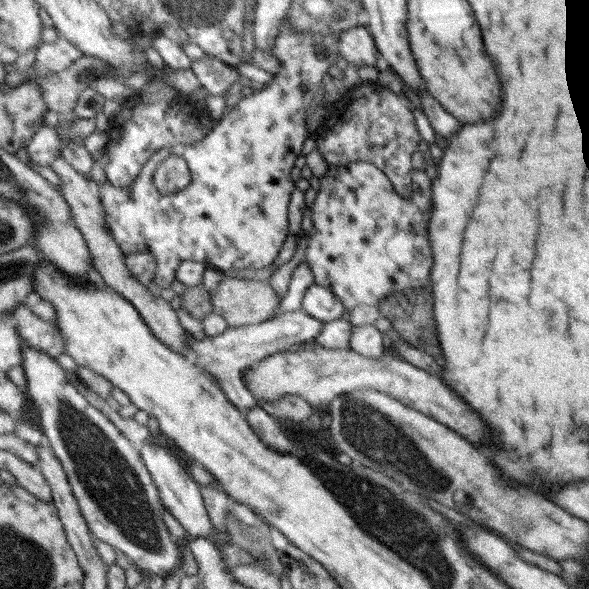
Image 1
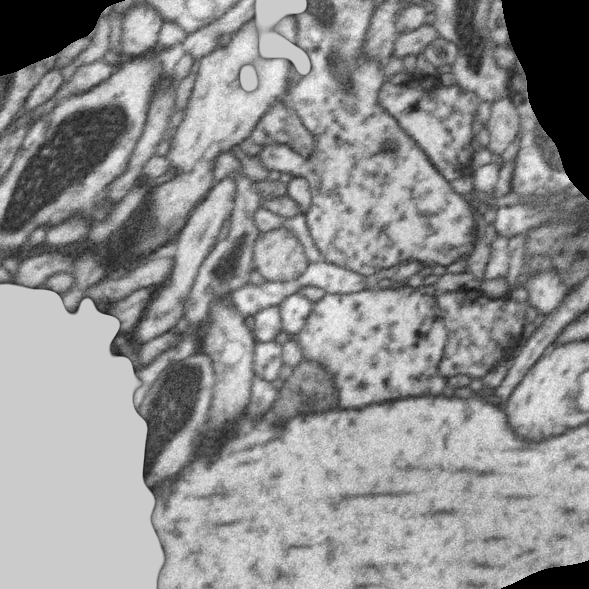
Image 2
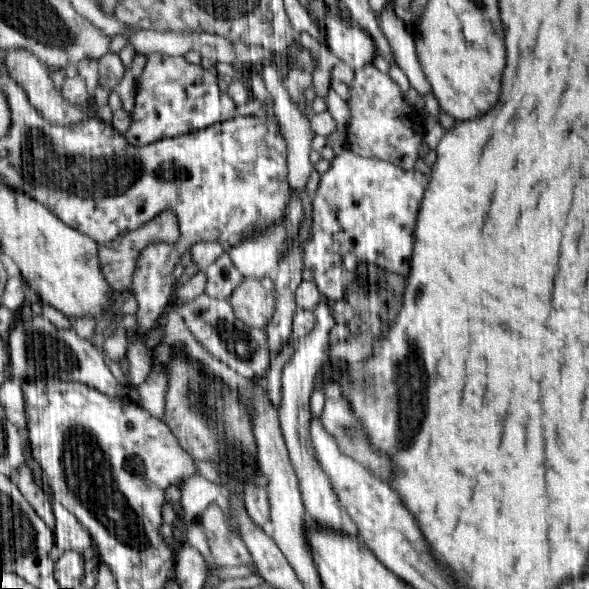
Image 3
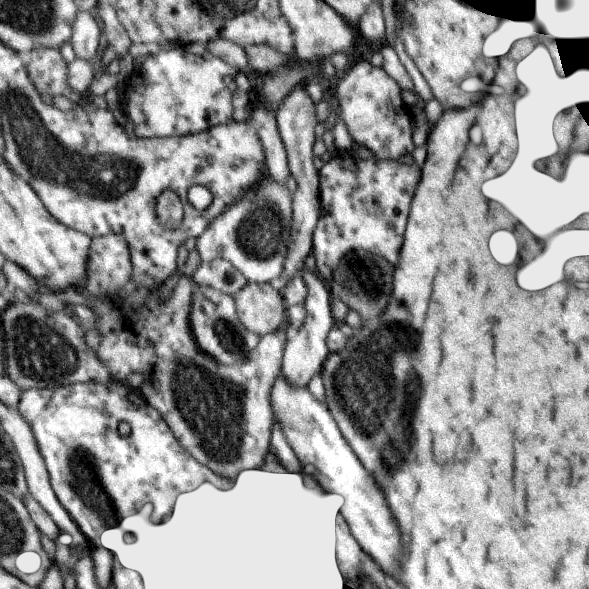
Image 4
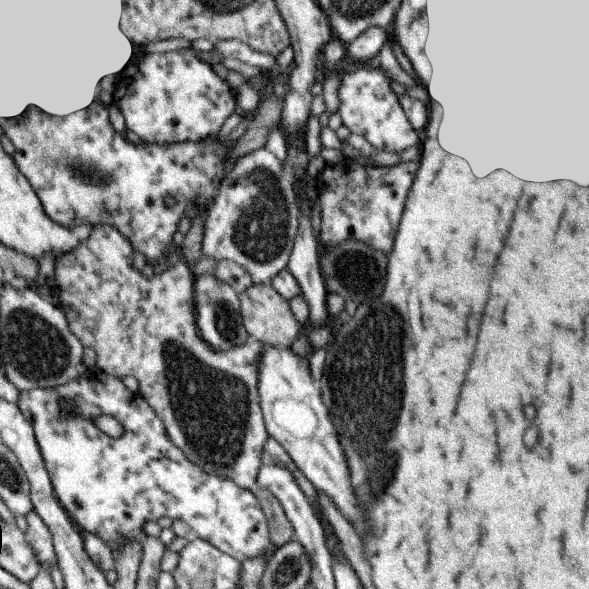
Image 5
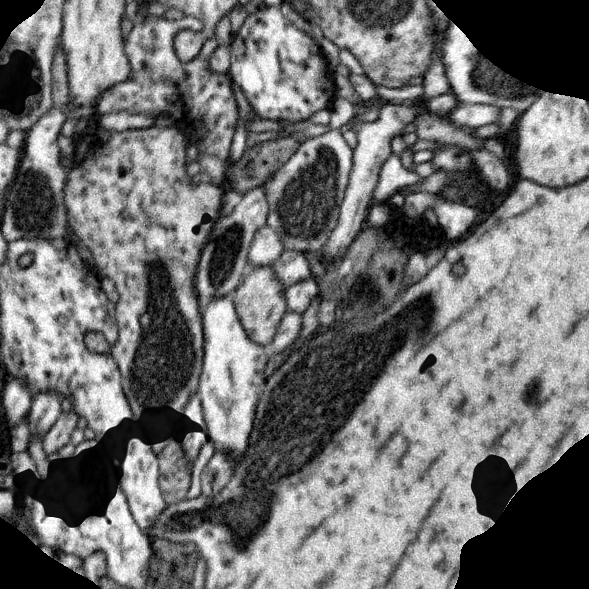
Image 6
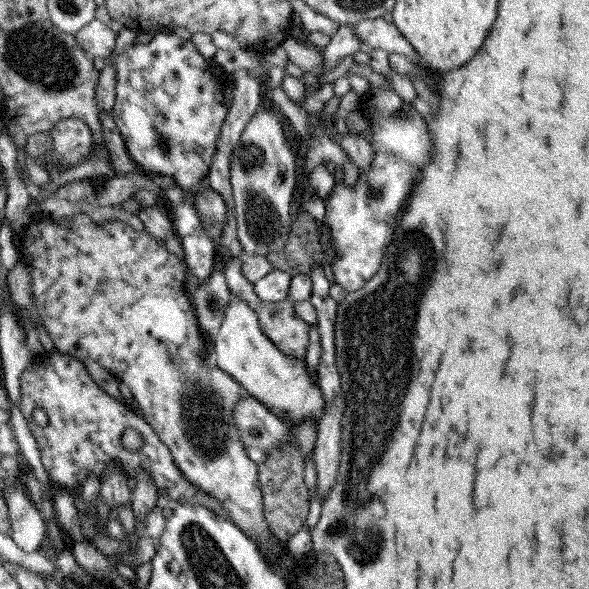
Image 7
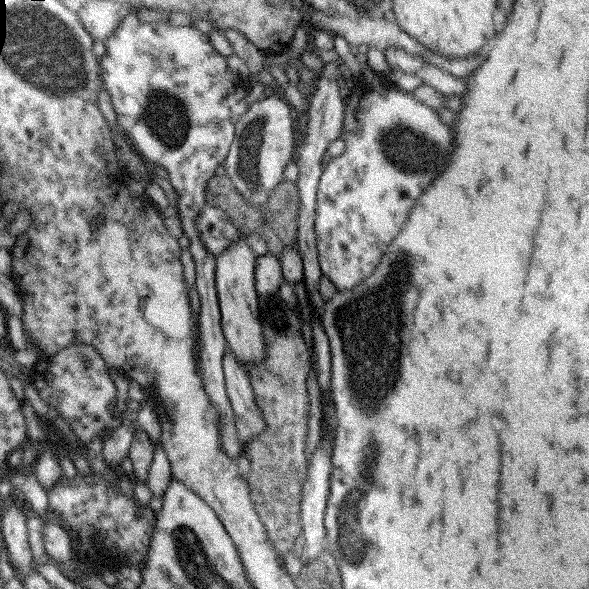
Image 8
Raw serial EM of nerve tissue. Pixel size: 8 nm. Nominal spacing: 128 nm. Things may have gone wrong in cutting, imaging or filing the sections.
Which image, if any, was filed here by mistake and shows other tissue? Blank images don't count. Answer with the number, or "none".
none

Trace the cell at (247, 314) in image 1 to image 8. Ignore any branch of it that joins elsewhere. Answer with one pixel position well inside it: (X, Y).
(279, 457)

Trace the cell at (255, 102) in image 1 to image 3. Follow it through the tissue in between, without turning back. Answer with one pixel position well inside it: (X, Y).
(228, 184)

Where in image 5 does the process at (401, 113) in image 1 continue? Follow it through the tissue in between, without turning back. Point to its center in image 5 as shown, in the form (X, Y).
(369, 107)

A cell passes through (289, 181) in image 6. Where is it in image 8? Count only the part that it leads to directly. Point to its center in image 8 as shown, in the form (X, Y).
(264, 149)

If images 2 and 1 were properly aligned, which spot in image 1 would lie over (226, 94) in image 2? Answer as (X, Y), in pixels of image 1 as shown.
(85, 323)

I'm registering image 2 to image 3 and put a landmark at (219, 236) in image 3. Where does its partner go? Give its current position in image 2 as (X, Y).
(326, 204)

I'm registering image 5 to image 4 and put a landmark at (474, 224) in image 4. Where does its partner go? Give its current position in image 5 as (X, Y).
(474, 224)

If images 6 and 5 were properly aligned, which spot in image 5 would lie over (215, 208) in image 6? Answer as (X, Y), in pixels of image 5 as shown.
(185, 267)

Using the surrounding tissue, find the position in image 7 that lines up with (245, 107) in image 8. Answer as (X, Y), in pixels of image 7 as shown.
(236, 109)

